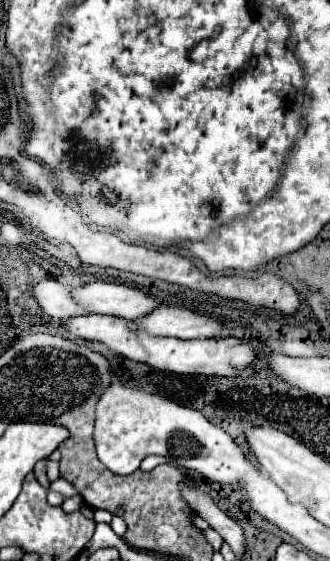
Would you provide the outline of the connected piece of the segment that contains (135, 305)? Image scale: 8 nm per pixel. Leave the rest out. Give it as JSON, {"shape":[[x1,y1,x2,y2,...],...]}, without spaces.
{"shape":[[93,281,75,287,71,289,71,297,89,313,123,317,129,321,135,321,141,317,141,313,149,313,149,309,159,305,159,301,143,295,137,289,105,281]]}

